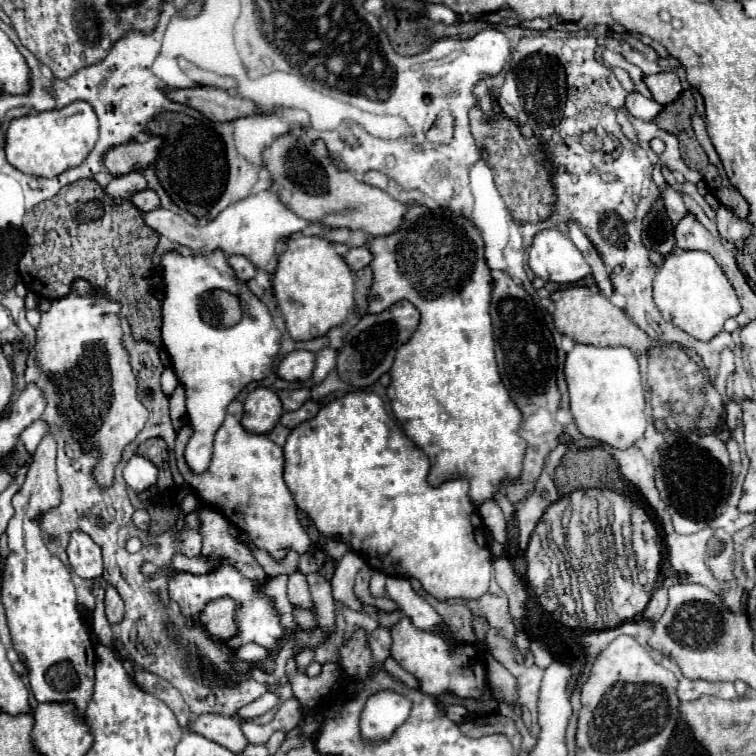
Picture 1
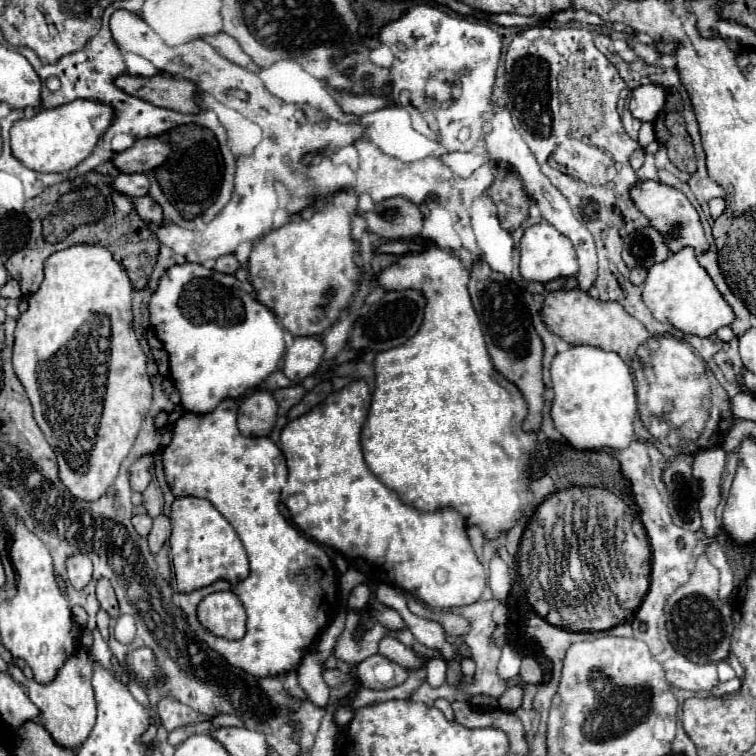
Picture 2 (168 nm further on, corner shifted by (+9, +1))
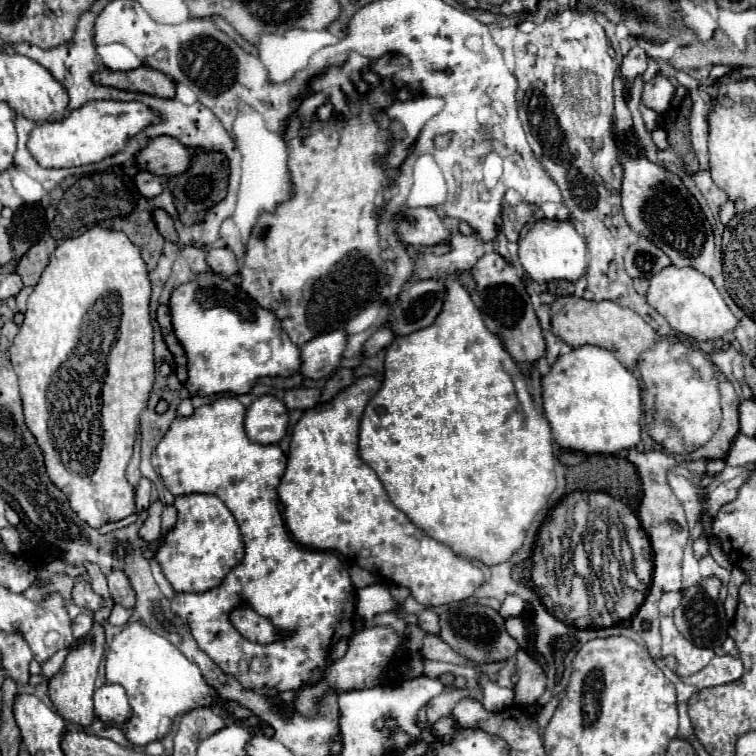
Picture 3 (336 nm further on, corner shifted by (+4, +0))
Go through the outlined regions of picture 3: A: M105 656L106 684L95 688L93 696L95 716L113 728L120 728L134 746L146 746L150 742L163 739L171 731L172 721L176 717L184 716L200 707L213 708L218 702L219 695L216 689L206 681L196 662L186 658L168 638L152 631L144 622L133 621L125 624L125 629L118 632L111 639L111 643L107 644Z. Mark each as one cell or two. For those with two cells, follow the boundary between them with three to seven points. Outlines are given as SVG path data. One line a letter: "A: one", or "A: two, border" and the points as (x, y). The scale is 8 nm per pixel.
A: two, border (106, 683), (117, 683), (123, 688), (131, 709), (130, 715), (119, 727)

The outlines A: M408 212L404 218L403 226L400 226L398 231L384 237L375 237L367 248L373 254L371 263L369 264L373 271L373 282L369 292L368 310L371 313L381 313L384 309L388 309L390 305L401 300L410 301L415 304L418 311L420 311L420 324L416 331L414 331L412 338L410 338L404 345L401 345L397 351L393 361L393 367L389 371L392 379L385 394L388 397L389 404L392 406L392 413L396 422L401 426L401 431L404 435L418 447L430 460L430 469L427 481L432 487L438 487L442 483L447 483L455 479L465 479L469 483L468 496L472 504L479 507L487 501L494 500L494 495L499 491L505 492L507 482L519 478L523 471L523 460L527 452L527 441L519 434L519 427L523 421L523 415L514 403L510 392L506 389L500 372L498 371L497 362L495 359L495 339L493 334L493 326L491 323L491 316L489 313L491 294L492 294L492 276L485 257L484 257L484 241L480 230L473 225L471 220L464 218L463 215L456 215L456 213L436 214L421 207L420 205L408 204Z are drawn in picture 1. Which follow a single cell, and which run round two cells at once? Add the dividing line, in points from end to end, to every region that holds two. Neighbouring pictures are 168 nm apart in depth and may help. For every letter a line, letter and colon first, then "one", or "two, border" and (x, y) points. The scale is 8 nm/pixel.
A: one

